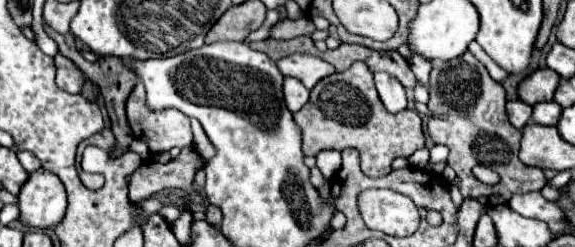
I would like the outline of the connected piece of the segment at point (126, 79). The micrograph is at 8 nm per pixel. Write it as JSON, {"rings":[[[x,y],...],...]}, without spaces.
{"rings":[[[43,23],[43,29],[45,29],[45,33],[51,37],[51,39],[55,39],[57,41],[57,45],[59,45],[59,53],[61,55],[65,55],[65,57],[69,57],[87,77],[91,77],[91,81],[95,81],[99,87],[101,87],[101,95],[103,95],[103,99],[105,99],[105,107],[107,107],[107,113],[109,113],[109,119],[111,119],[111,129],[113,129],[113,135],[115,135],[115,149],[113,149],[113,157],[121,157],[125,151],[127,151],[127,147],[129,147],[129,143],[133,141],[133,133],[131,133],[131,127],[127,125],[127,115],[125,115],[125,101],[127,101],[127,97],[129,97],[129,93],[131,93],[131,89],[137,85],[137,75],[123,63],[123,59],[119,59],[119,57],[107,57],[107,59],[101,59],[101,61],[97,61],[97,63],[89,63],[79,51],[77,51],[77,47],[75,47],[75,41],[73,41],[73,35],[71,33],[65,33],[65,35],[59,35],[59,33],[55,33],[49,25],[45,25]]]}

